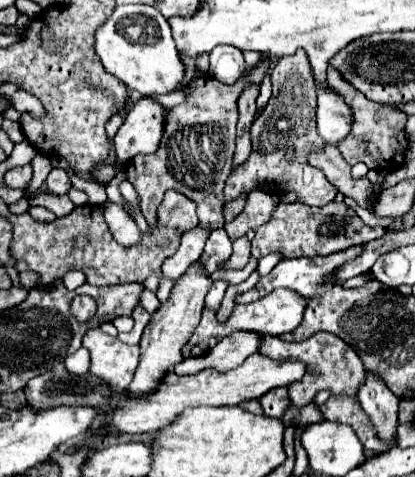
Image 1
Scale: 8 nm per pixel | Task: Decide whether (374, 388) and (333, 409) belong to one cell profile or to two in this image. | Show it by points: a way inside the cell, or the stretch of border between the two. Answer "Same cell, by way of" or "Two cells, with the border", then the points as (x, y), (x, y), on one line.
Two cells, with the border (356, 400), (360, 403), (362, 410), (368, 415), (378, 440), (387, 447)

